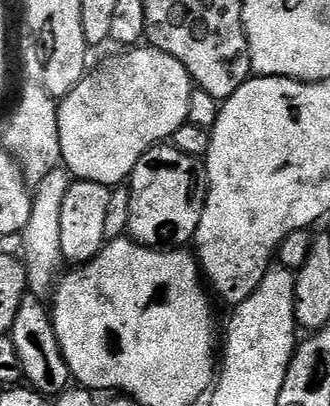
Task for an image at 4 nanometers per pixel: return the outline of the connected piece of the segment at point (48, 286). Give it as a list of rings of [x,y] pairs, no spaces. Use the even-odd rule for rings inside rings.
[[[59,166],[46,174],[42,181],[32,188],[34,201],[32,214],[28,214],[28,226],[22,231],[22,251],[20,259],[26,266],[26,286],[29,295],[46,298],[53,293],[59,279],[58,267],[63,267],[60,250],[60,210],[64,207],[64,197],[72,183],[72,177],[65,167]]]

